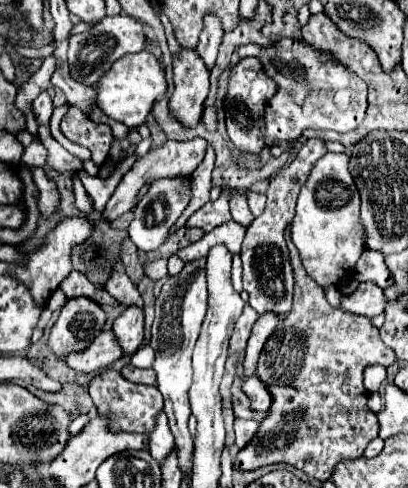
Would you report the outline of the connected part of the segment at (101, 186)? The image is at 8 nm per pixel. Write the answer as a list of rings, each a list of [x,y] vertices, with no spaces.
[[[84,168],[76,170],[76,174],[78,174],[80,182],[84,184],[86,192],[90,194],[90,198],[94,200],[94,208],[102,214],[104,208],[106,208],[106,202],[110,200],[112,190],[118,186],[118,182],[122,180],[122,174],[124,174],[124,172],[122,172],[122,168],[118,168],[108,180],[100,180],[100,178],[96,178],[96,176],[90,176]]]

